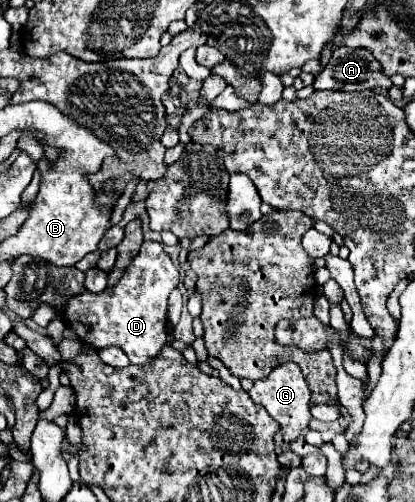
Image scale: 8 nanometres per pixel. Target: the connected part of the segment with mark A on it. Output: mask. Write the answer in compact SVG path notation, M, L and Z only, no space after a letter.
M336 47L326 69L314 79L316 91L364 91L374 87L390 89L392 81L382 75L380 63L366 49Z

